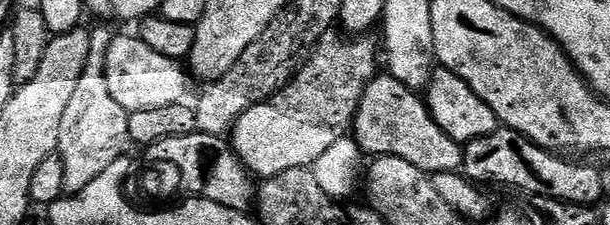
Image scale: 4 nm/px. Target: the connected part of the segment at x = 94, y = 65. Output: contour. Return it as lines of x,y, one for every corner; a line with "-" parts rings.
108,25
98,26
101,27
91,33
91,56
87,60
87,68
83,68
83,76
79,76
79,85
59,123
57,153
63,156
63,184
69,196
83,192
83,188
87,188
87,184
91,184
91,180
96,180
102,172
107,172
115,160
126,157
125,149
131,146
130,111
125,110
123,104
118,104
115,96
111,96
105,75
105,57
115,34
105,27

